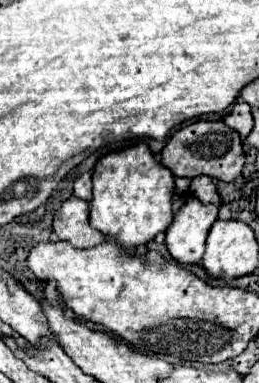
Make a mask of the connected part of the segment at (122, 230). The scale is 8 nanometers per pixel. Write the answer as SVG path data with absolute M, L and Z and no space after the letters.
M145 143L129 149L109 153L99 159L93 169L93 199L91 199L91 227L111 237L125 251L147 245L159 233L165 233L173 221L171 199L175 193L173 173L155 161Z

